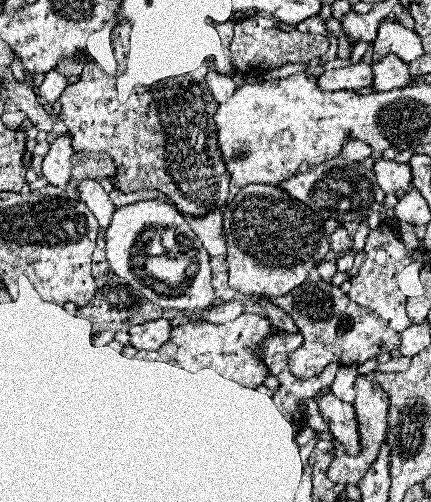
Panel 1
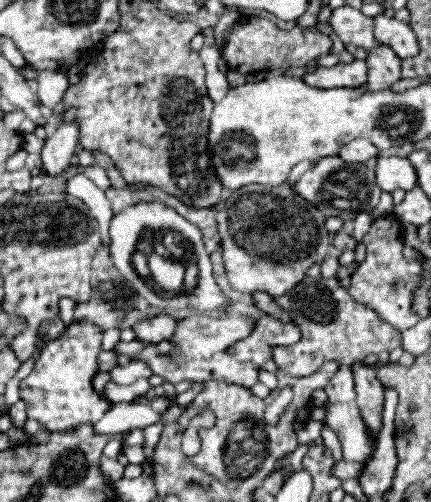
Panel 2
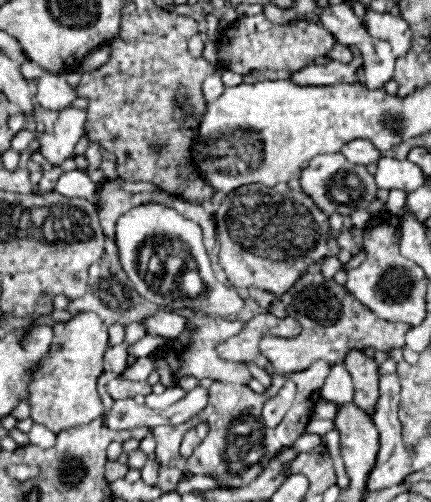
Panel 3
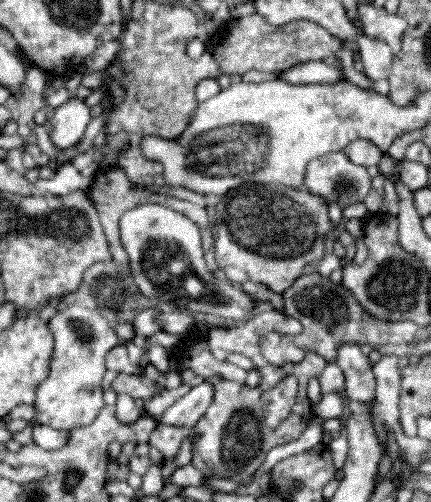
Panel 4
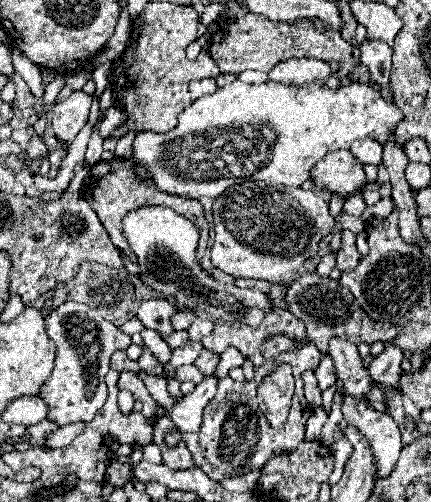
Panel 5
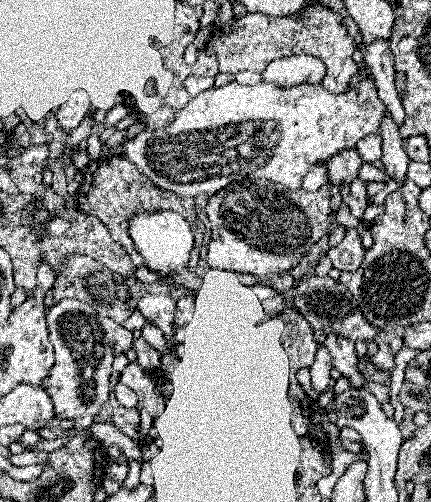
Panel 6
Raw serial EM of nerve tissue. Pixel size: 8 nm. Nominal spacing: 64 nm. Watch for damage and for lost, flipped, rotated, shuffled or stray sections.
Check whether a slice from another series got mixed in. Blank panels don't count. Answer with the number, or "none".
none

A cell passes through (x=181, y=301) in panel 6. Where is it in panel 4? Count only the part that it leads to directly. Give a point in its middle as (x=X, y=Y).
(x=174, y=323)

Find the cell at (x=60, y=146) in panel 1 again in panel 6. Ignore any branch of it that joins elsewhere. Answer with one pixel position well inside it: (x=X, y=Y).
(x=79, y=100)

